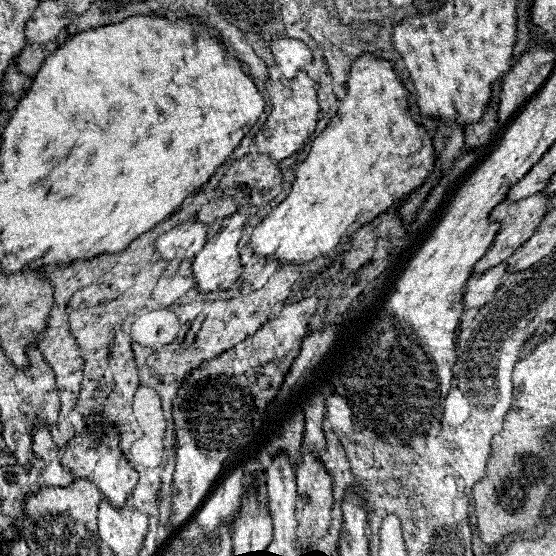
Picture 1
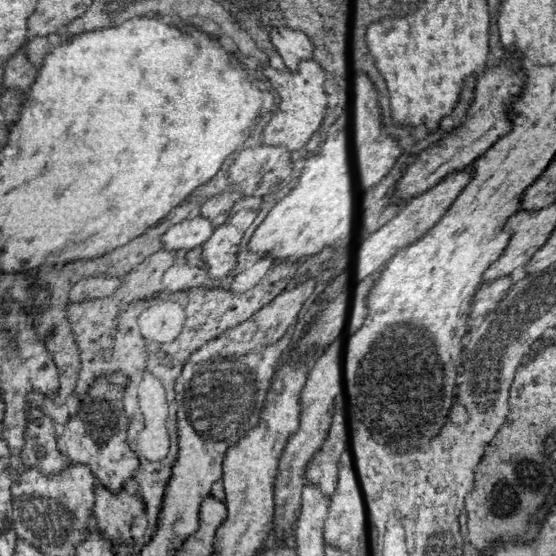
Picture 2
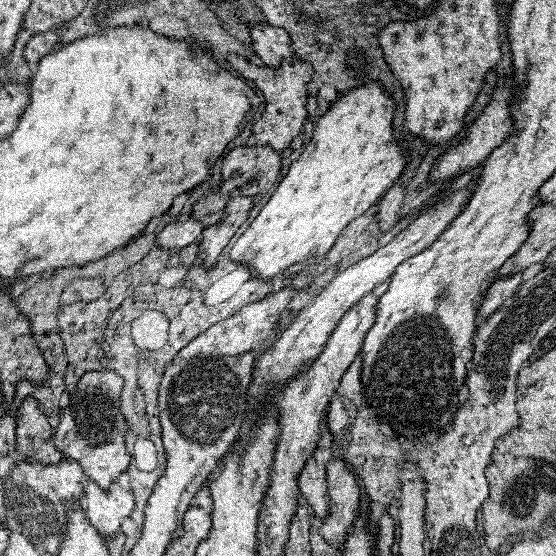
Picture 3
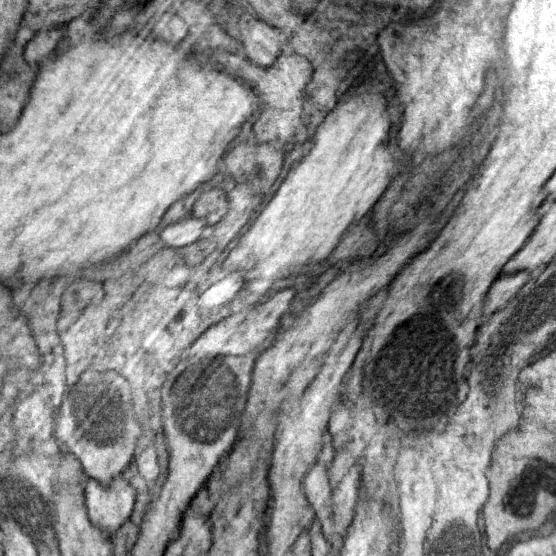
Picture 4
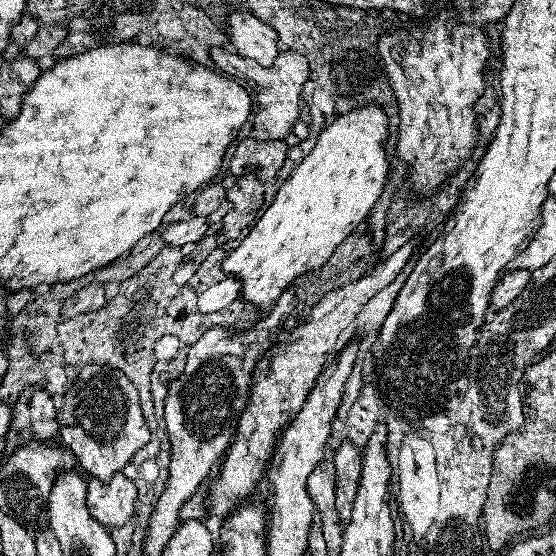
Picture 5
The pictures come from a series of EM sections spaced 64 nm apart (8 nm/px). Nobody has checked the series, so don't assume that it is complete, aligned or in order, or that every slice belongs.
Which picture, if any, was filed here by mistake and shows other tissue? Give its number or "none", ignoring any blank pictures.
none

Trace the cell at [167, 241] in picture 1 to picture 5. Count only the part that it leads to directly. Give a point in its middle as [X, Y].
[179, 235]

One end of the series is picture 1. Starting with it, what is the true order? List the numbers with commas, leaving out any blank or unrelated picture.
1, 2, 3, 4, 5

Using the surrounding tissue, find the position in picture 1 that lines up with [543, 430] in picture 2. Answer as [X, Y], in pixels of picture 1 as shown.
[547, 425]

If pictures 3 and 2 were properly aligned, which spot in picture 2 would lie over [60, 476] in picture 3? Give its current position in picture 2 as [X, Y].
[67, 475]

